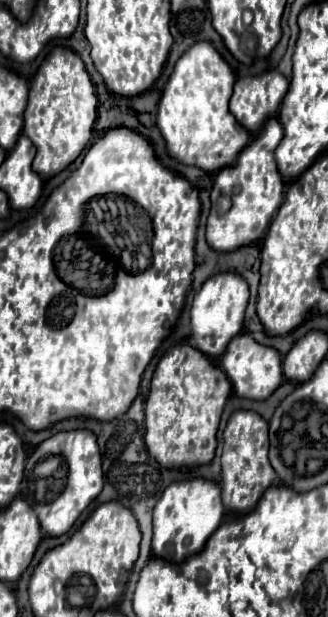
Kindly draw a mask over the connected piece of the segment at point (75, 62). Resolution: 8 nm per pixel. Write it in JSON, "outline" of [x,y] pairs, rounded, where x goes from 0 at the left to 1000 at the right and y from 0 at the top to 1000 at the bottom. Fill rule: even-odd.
{"outline":[[[192,76],[162,79],[95,131],[88,167],[76,177],[70,216],[113,238],[101,277],[113,284],[162,287],[204,274],[277,229],[290,190],[296,190],[290,141],[271,128],[271,118],[259,115],[247,92],[216,79]]]}

